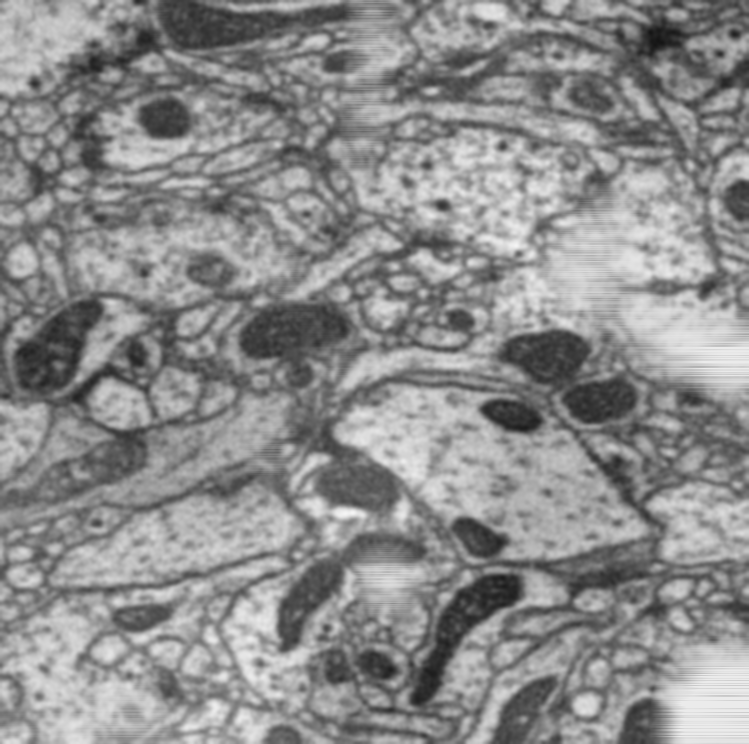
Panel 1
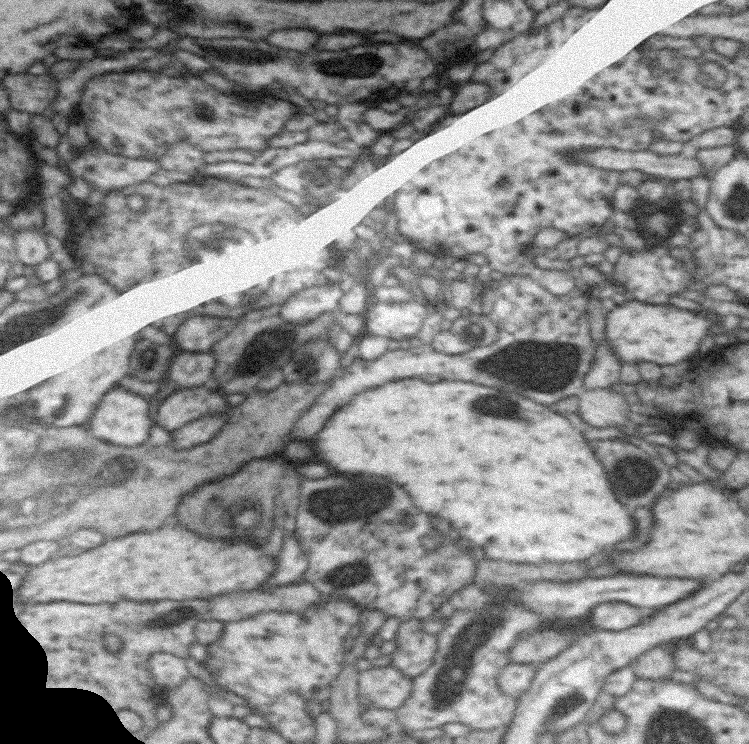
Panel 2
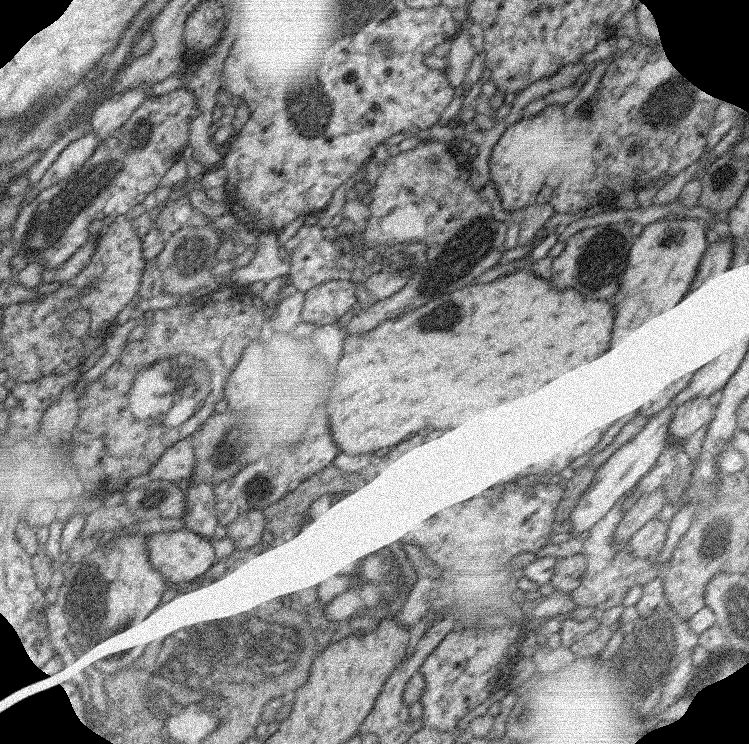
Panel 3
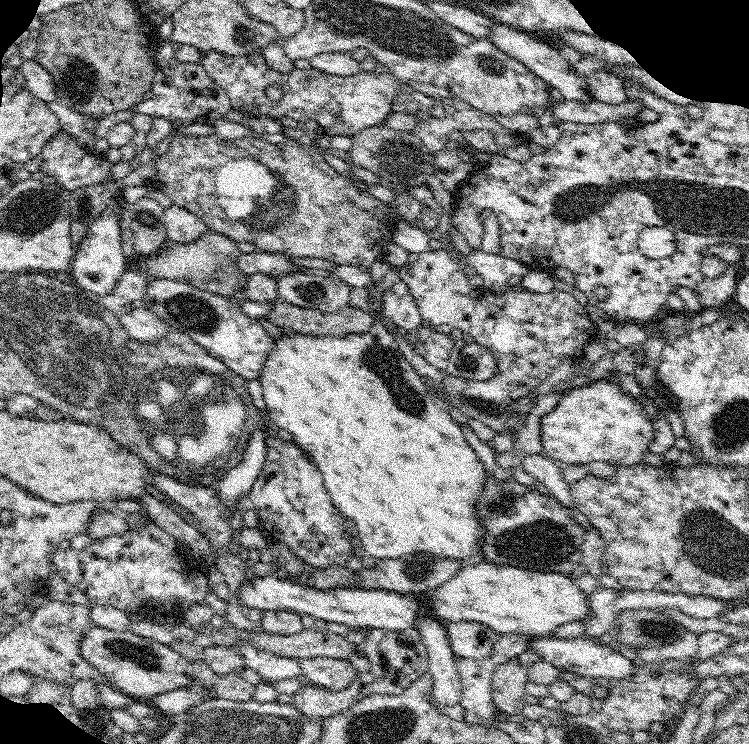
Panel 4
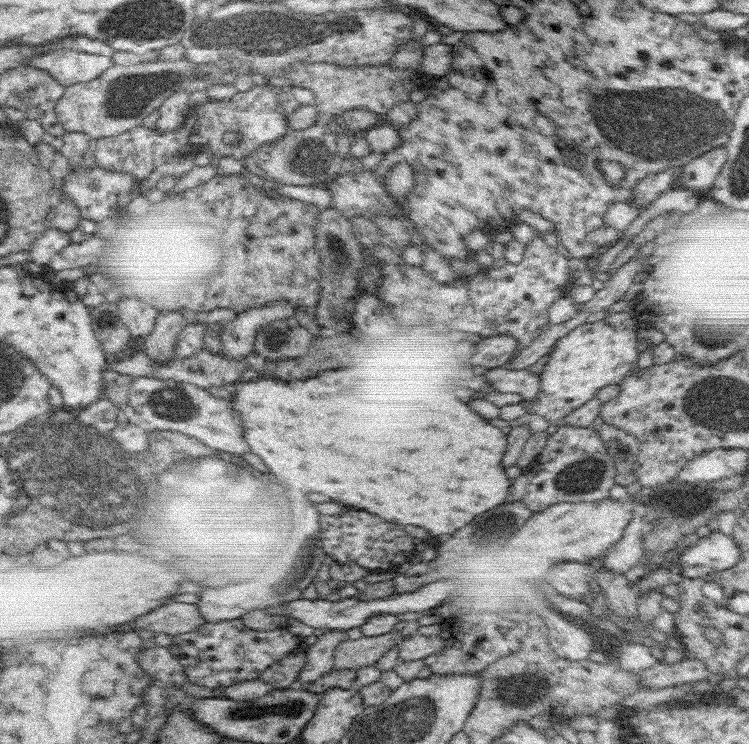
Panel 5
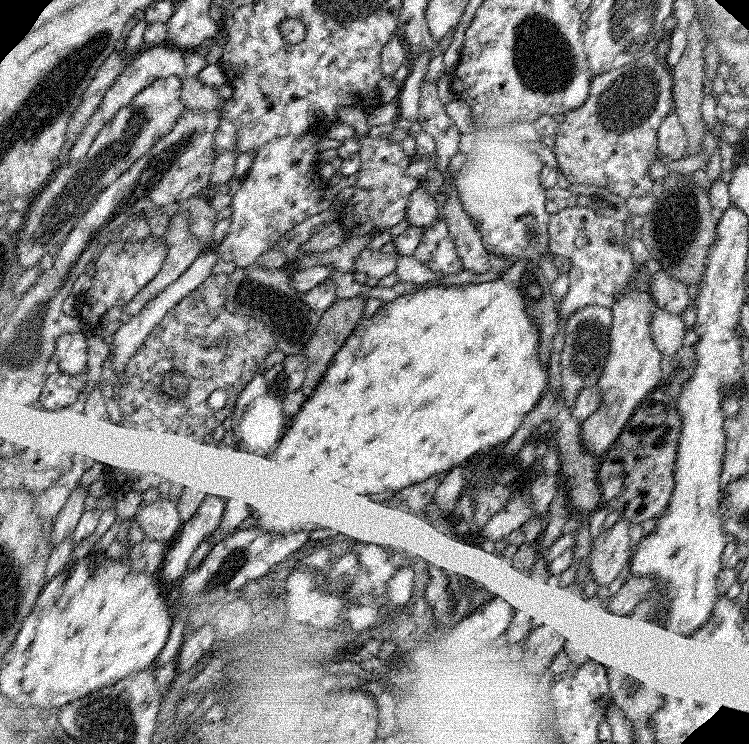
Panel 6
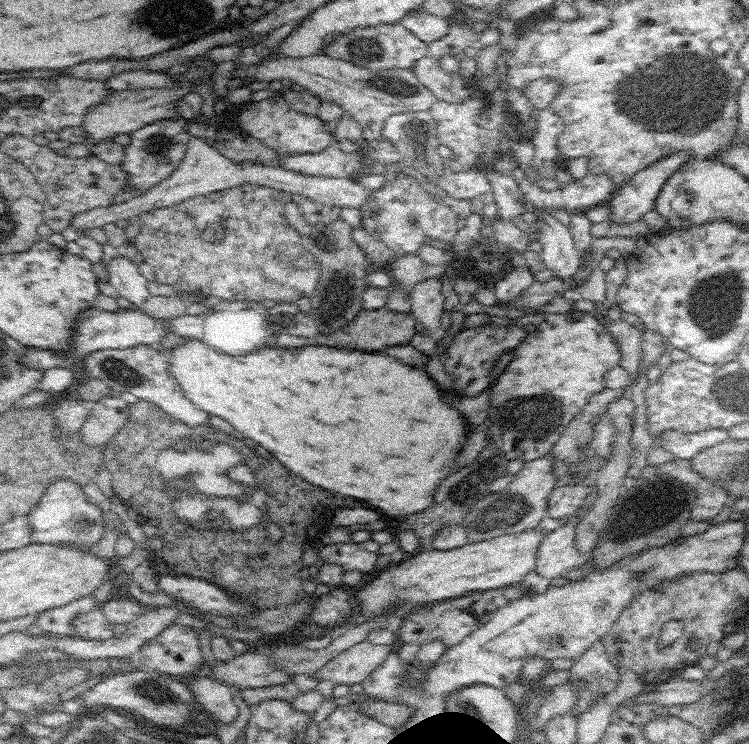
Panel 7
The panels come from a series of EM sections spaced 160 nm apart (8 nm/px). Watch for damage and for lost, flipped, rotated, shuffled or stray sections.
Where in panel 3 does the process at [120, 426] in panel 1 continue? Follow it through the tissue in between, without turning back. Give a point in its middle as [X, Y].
[183, 557]

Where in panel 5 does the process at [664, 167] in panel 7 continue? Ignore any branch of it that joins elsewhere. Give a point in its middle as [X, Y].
[700, 174]

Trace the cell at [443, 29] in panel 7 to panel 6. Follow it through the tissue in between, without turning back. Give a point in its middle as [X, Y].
[141, 72]

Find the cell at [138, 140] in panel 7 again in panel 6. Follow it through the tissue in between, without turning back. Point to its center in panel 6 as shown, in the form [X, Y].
[71, 356]

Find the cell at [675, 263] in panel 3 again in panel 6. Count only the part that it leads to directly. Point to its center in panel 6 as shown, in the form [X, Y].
[633, 368]

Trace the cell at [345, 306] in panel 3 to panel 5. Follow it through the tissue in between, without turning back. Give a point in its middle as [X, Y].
[371, 318]

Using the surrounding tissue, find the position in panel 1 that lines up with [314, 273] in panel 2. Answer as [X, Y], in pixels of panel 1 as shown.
[293, 266]

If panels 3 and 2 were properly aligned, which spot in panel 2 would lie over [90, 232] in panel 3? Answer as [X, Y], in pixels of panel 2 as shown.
[261, 87]

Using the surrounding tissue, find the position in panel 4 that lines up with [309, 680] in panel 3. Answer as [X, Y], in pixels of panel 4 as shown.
[84, 421]

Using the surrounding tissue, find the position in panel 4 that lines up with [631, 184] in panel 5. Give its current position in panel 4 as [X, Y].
[669, 255]

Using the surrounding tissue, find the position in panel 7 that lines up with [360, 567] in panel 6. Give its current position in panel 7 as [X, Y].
[237, 478]

